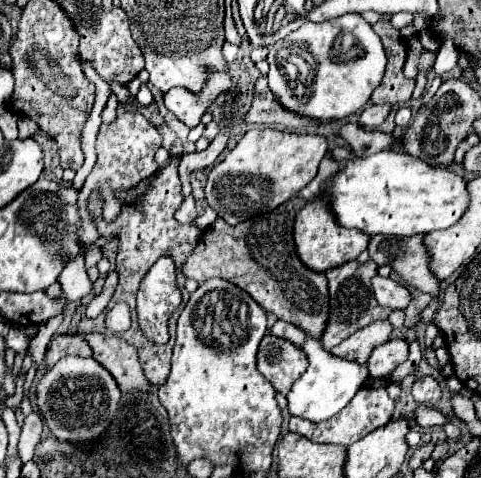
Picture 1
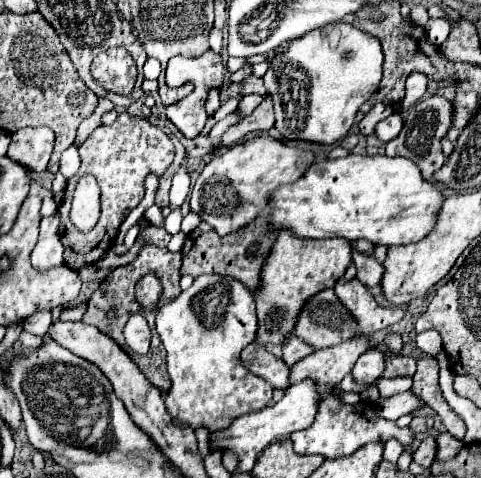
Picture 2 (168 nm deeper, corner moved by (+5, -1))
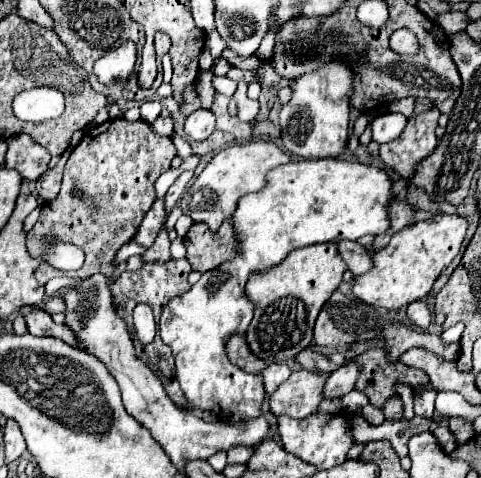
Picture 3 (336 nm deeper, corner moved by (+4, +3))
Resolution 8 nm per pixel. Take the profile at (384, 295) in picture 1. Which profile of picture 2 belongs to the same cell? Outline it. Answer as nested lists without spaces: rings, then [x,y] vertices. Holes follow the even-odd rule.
[[[352,244],[352,262],[358,270],[358,280],[364,284],[364,286],[378,286],[380,280],[382,280],[382,274],[384,274],[384,268],[382,264],[374,258],[374,256],[368,256],[368,254],[362,254],[356,250],[356,246]]]

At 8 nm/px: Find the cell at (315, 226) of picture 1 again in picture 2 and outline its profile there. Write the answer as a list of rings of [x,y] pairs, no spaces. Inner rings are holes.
[[[278,232],[276,242],[264,262],[260,284],[254,290],[256,312],[258,312],[258,332],[256,342],[260,346],[284,346],[288,334],[296,326],[296,316],[300,308],[324,288],[334,288],[334,284],[344,276],[350,266],[352,246],[348,240],[330,238],[330,240],[300,240],[290,232]]]

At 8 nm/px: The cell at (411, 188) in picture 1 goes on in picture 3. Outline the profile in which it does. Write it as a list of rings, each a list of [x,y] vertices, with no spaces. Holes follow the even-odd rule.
[[[321,158],[321,160],[293,160],[289,164],[281,164],[279,168],[273,168],[273,172],[269,172],[267,176],[267,186],[255,194],[247,194],[239,200],[237,204],[237,210],[233,214],[233,228],[235,228],[235,234],[239,238],[239,246],[237,246],[237,256],[209,272],[205,272],[201,276],[201,280],[197,284],[193,284],[187,292],[183,292],[181,296],[175,296],[173,300],[169,300],[169,304],[163,308],[161,312],[161,320],[159,320],[159,336],[161,340],[173,350],[173,358],[175,358],[175,370],[177,370],[177,382],[185,394],[185,400],[189,404],[189,410],[209,410],[213,414],[225,414],[229,422],[239,422],[239,420],[245,420],[245,418],[253,418],[253,416],[259,416],[261,414],[261,406],[263,406],[263,400],[265,400],[265,388],[263,388],[263,378],[261,374],[247,374],[245,370],[241,370],[239,366],[231,364],[231,360],[227,358],[227,340],[233,336],[233,334],[245,334],[247,328],[249,328],[249,322],[253,318],[253,302],[247,298],[245,294],[245,284],[247,284],[247,278],[251,272],[255,270],[263,270],[263,268],[269,268],[269,266],[275,266],[279,264],[291,250],[295,248],[303,248],[303,246],[311,246],[311,244],[321,244],[321,242],[331,242],[331,240],[357,240],[365,234],[385,234],[389,228],[391,228],[391,218],[389,218],[389,206],[391,202],[395,200],[393,196],[393,180],[389,178],[389,174],[383,170],[383,168],[377,168],[377,166],[371,166],[371,164],[361,164],[361,162],[355,162],[355,160],[343,160],[343,158]]]

